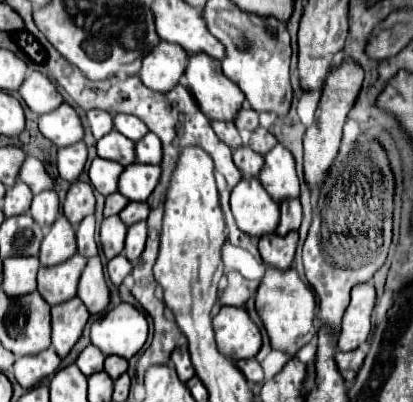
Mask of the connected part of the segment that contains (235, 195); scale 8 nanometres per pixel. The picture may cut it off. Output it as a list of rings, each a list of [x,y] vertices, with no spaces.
[[[243,179],[231,191],[231,211],[237,227],[255,239],[275,233],[279,223],[279,205],[257,179]]]

